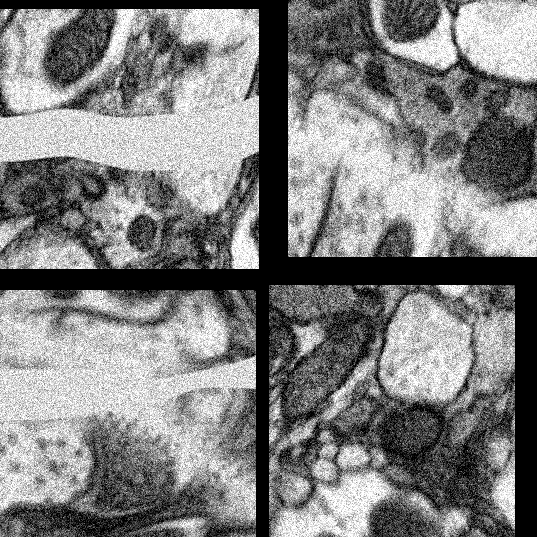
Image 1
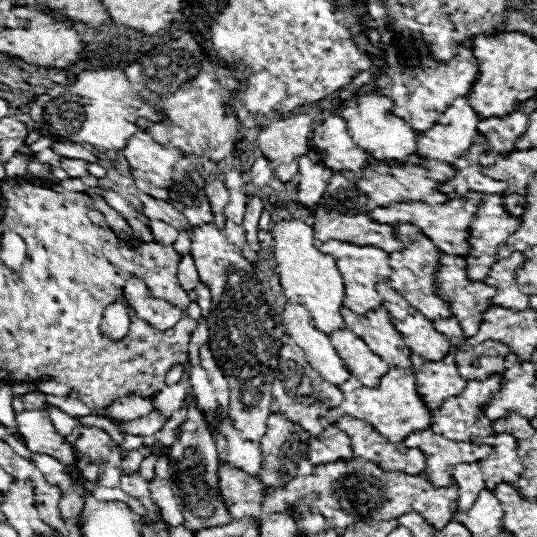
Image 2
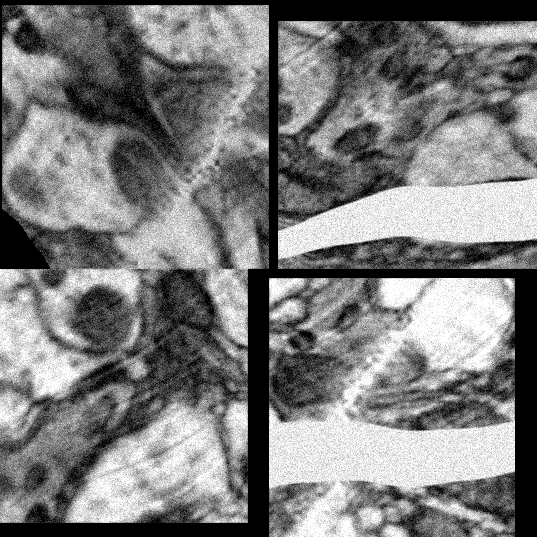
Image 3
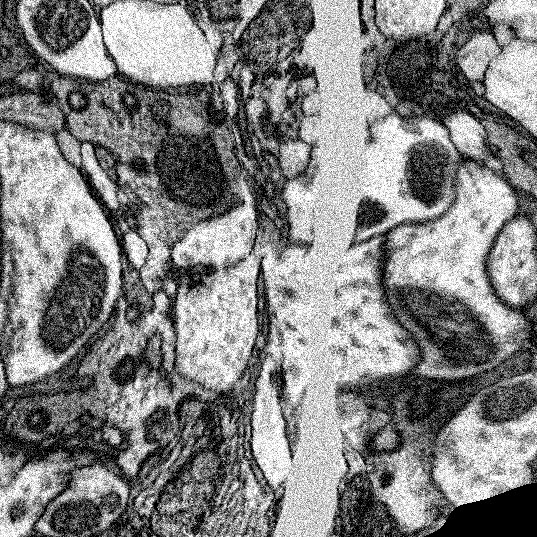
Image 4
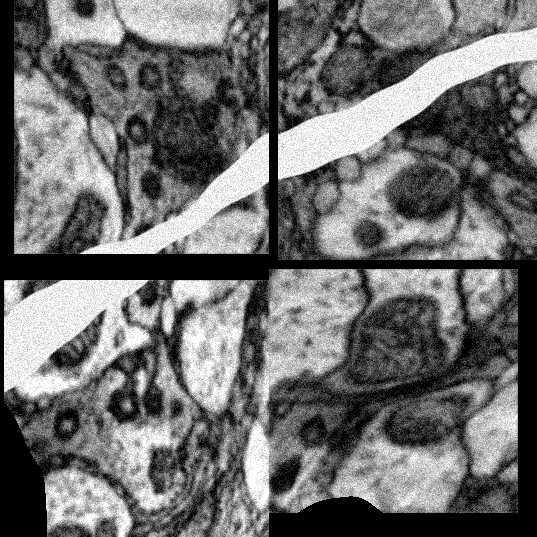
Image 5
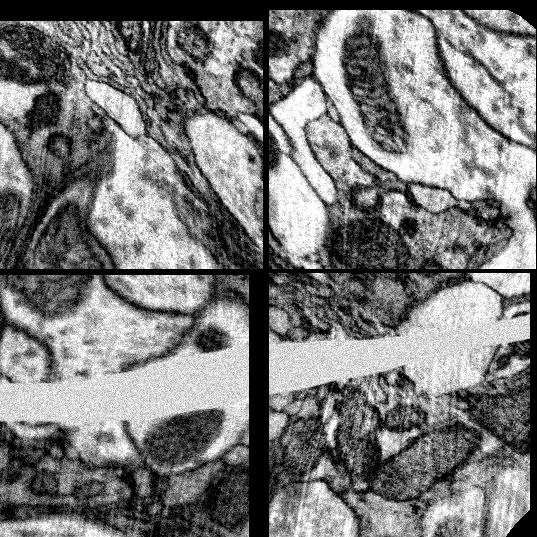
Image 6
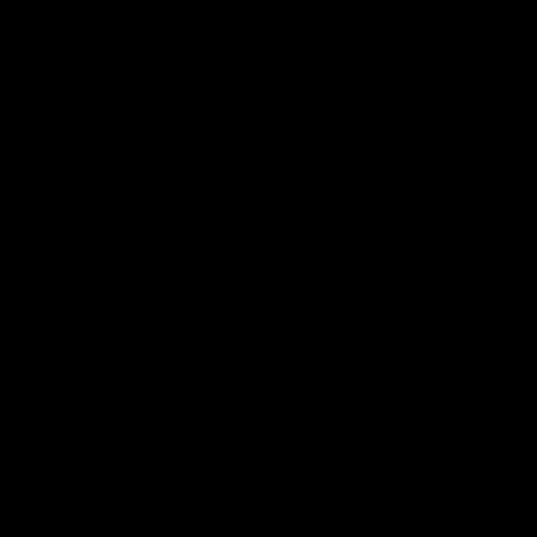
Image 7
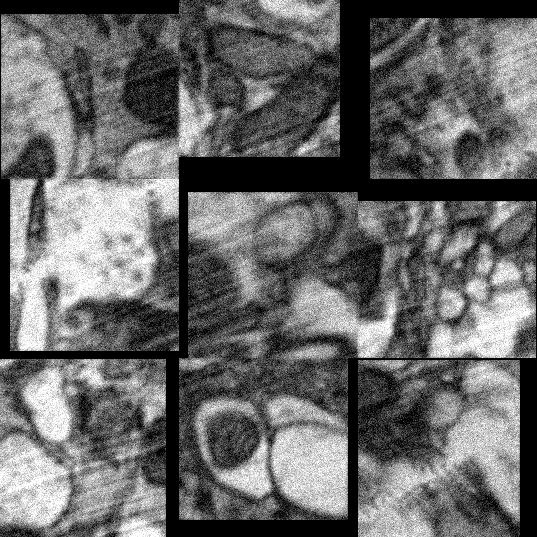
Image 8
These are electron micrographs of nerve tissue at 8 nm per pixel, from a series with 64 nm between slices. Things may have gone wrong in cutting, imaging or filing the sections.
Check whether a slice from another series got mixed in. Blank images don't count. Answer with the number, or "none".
2

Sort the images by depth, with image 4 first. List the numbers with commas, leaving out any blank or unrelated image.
4, 8, 1, 3, 5, 6

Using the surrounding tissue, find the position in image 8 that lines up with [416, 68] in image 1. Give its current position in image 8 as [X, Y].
[238, 497]

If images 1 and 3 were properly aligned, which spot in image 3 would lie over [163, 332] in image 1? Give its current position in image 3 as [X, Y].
[43, 342]

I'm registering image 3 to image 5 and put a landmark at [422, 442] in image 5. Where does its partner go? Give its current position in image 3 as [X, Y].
[121, 183]

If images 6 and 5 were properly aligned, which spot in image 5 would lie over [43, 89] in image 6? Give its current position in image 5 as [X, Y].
[276, 496]

